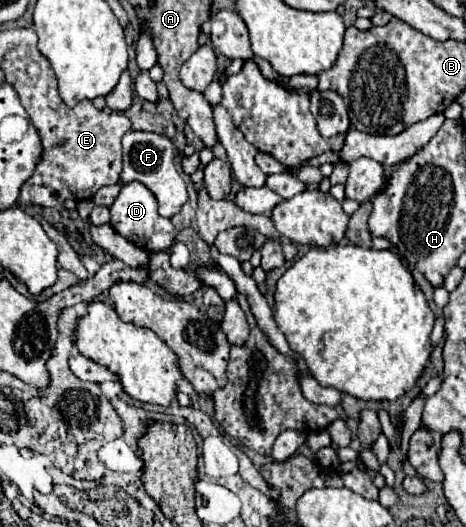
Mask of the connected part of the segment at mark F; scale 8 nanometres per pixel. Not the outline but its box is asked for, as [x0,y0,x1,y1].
[121,131,187,219]

